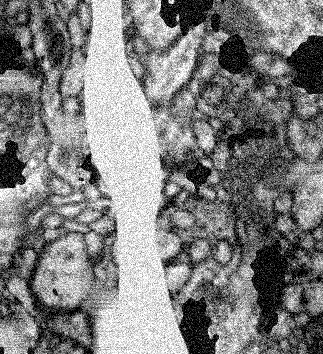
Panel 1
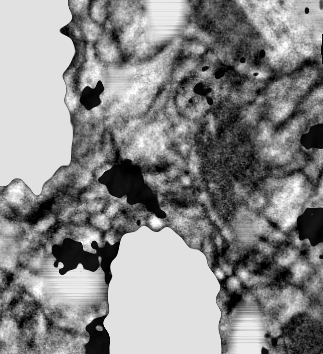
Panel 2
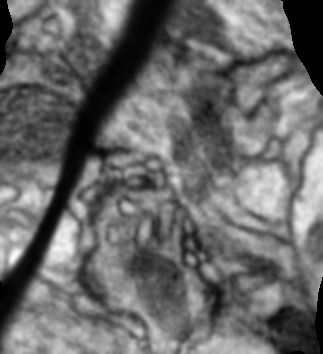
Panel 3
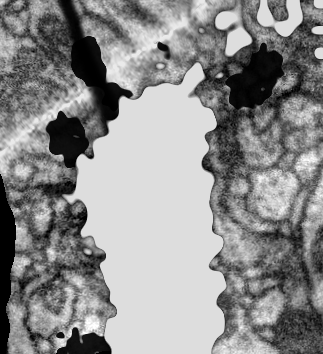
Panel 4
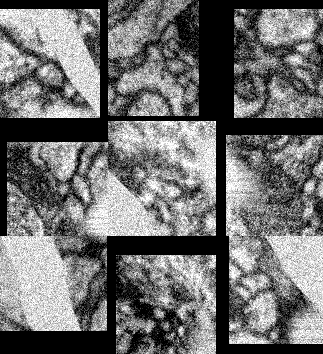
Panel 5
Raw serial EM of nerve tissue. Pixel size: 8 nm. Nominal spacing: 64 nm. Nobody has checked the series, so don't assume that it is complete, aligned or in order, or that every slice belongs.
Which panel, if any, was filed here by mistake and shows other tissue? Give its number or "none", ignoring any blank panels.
none

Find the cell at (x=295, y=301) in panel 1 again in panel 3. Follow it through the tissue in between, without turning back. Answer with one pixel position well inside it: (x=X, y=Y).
(x=245, y=285)

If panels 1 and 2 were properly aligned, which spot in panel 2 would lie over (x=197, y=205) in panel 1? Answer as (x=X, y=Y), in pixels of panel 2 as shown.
(x=171, y=208)

